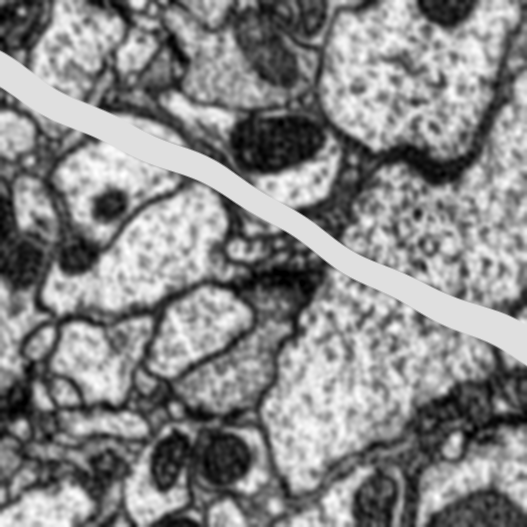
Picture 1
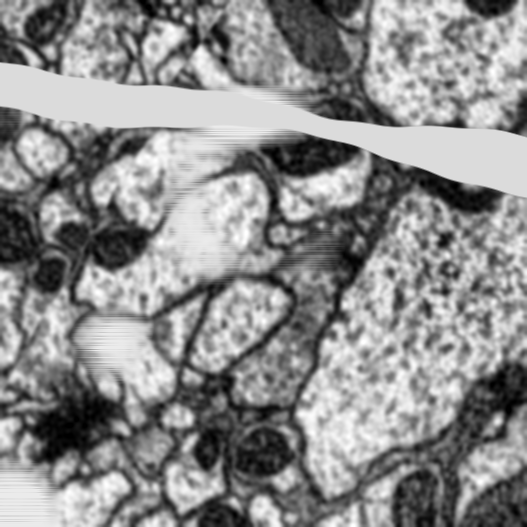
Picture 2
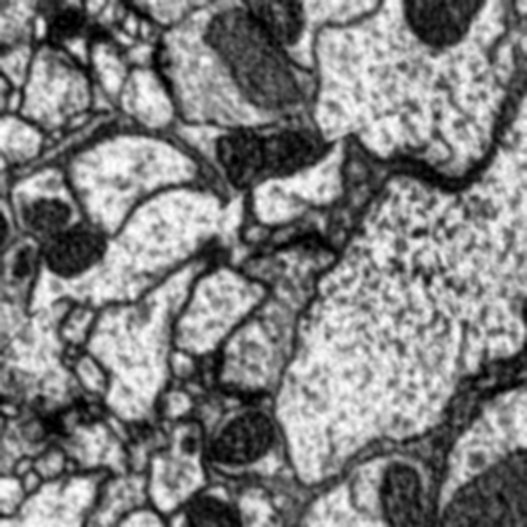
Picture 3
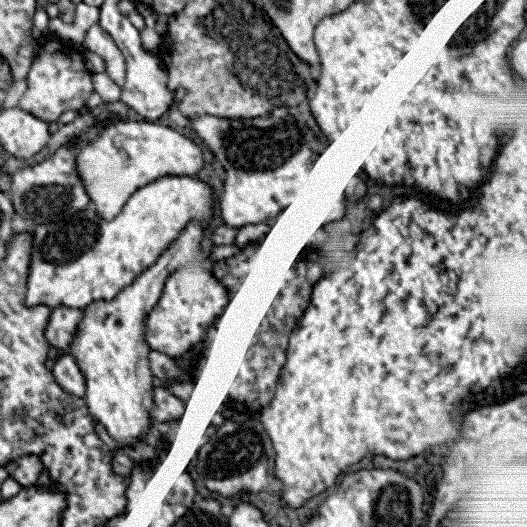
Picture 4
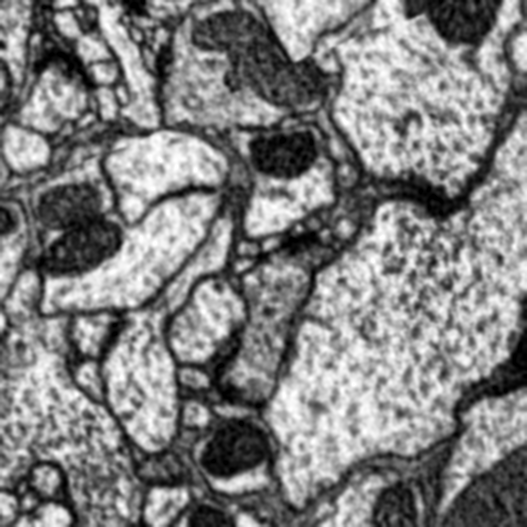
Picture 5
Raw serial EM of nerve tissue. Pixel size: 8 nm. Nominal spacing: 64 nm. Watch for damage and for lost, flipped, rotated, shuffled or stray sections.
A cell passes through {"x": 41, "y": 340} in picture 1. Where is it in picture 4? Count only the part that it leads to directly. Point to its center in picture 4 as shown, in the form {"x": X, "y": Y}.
{"x": 62, "y": 329}

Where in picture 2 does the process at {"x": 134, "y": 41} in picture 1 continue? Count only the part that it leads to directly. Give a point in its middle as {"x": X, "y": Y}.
{"x": 162, "y": 37}

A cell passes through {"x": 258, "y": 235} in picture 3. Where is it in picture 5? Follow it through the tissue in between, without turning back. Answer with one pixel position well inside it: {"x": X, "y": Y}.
{"x": 244, "y": 248}

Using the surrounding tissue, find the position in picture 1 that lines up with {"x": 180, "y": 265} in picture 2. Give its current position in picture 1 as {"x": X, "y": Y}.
{"x": 137, "y": 275}

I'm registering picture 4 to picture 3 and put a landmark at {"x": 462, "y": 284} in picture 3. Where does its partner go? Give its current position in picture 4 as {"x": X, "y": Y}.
{"x": 462, "y": 298}

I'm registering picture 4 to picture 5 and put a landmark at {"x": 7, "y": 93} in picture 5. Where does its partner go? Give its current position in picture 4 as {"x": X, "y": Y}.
{"x": 7, "y": 83}

